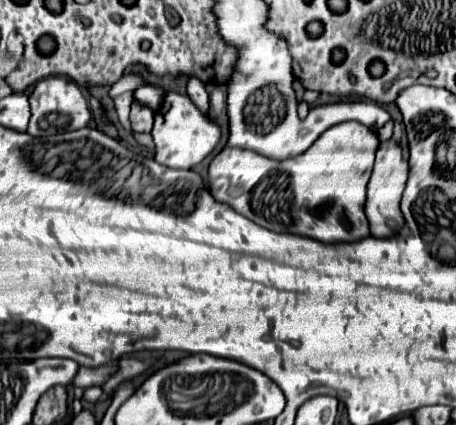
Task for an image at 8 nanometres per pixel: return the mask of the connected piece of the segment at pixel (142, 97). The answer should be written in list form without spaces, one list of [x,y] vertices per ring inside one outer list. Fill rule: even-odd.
[[[151,86],[141,87],[133,94],[134,100],[153,109],[154,112],[161,106],[164,96],[165,92],[163,90],[158,90]]]

